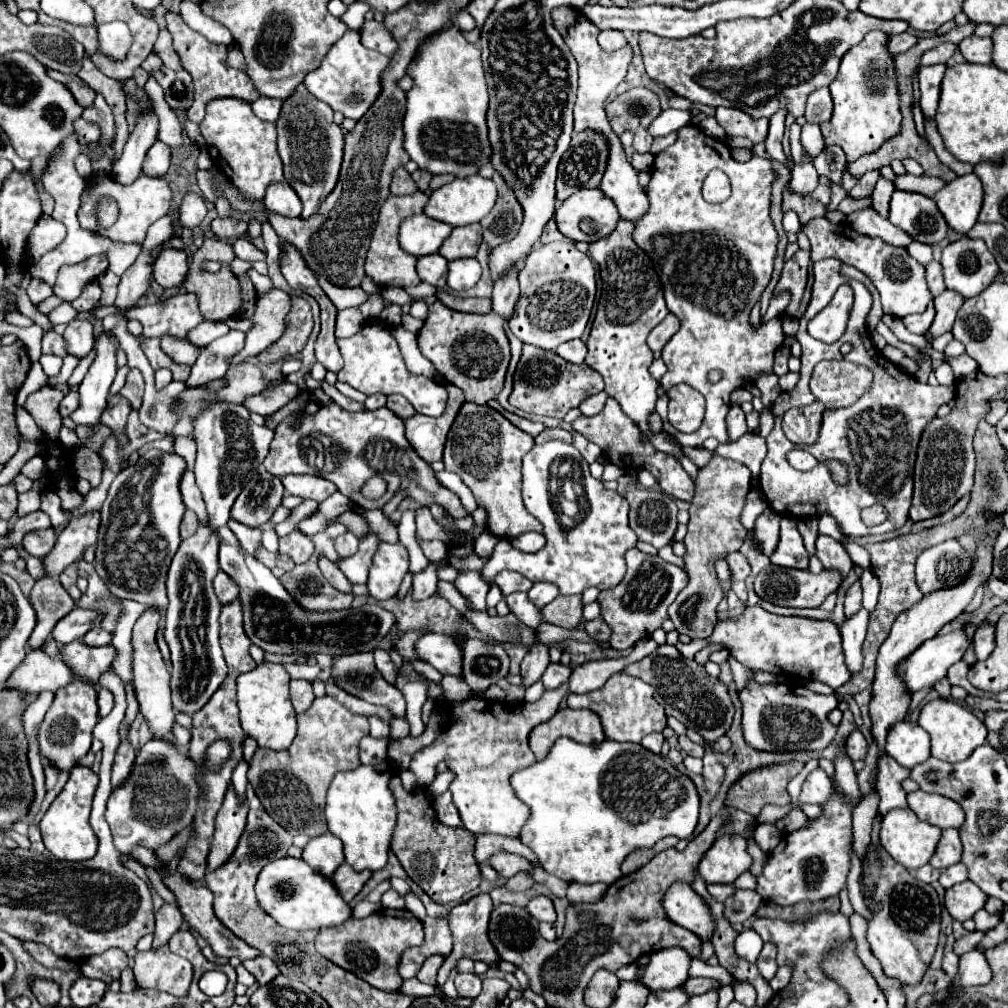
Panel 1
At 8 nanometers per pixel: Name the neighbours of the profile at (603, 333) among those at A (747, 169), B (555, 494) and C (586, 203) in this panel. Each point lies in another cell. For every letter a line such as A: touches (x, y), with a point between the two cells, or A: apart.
A: touches (653, 267)
B: apart
C: touches (608, 235)

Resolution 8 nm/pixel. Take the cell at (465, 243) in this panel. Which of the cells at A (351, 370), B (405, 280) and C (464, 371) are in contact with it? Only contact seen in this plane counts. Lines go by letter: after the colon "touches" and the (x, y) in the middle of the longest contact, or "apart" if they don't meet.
A: apart
B: apart
C: apart

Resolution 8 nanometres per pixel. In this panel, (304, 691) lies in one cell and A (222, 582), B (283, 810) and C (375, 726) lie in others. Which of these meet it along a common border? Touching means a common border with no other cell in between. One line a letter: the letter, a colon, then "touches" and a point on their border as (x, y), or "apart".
A: apart
B: touches (307, 709)
C: apart

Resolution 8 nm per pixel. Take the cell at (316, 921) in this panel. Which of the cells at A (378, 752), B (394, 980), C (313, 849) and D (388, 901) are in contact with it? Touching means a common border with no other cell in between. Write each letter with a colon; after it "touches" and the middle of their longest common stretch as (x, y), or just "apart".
A: apart
B: touches (335, 925)
C: touches (314, 869)
D: apart

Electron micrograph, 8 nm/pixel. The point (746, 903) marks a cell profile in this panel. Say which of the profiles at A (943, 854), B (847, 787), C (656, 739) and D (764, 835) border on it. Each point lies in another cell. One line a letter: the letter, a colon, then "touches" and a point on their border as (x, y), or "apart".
A: apart
B: touches (759, 894)
C: apart
D: apart

